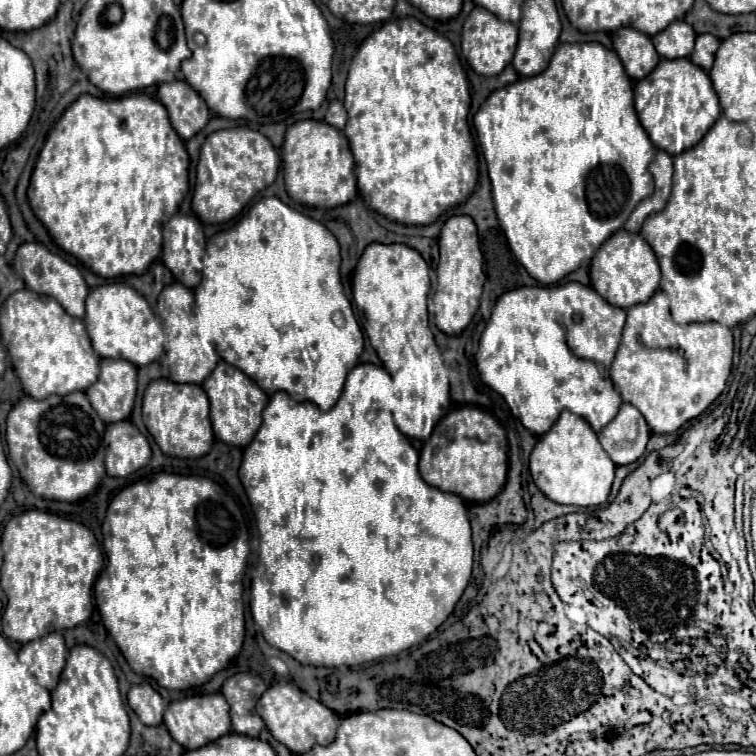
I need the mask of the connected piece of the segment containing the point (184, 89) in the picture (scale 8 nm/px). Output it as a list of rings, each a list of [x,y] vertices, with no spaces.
[[[185,81],[159,85],[157,97],[165,105],[171,125],[173,129],[177,129],[177,135],[183,141],[197,135],[211,117],[205,101]]]

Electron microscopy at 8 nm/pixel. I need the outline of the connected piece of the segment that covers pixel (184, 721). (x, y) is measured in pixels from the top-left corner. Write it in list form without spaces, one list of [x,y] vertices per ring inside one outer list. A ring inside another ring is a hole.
[[[221,693],[213,695],[195,695],[185,697],[177,703],[171,703],[167,711],[163,713],[163,723],[167,725],[171,737],[185,749],[199,749],[201,745],[209,745],[217,741],[217,737],[223,737],[225,733],[231,733],[231,717],[229,717],[229,705]]]

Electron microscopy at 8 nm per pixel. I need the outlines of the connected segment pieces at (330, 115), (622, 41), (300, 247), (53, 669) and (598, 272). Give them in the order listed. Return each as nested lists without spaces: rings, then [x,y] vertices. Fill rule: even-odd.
[[[337,99],[331,101],[331,105],[329,105],[329,109],[327,109],[327,115],[325,115],[325,121],[327,121],[329,125],[333,125],[335,129],[339,129],[339,131],[345,127],[347,113],[345,113],[341,101],[337,101]]]
[[[621,27],[611,33],[613,49],[621,57],[621,63],[627,71],[627,75],[633,81],[645,79],[659,63],[659,55],[649,39],[649,35],[633,29],[633,27]]]
[[[267,197],[267,199],[261,199],[259,203],[255,203],[237,227],[233,227],[229,231],[221,231],[221,233],[217,233],[211,238],[205,236],[204,254],[205,257],[201,257],[201,261],[203,261],[203,279],[201,271],[201,283],[195,289],[195,303],[197,303],[197,309],[199,309],[201,317],[205,319],[205,323],[211,325],[211,337],[213,337],[213,343],[217,347],[217,353],[225,361],[229,361],[231,365],[237,365],[237,369],[241,369],[257,385],[261,385],[261,389],[265,389],[267,395],[273,395],[277,391],[285,391],[299,403],[311,401],[321,411],[329,411],[337,403],[337,399],[343,391],[347,373],[357,365],[357,361],[363,353],[363,333],[361,333],[361,327],[359,327],[359,323],[353,315],[351,303],[343,293],[343,285],[341,285],[341,277],[339,277],[339,267],[341,267],[339,243],[331,235],[331,231],[325,225],[321,225],[319,221],[315,221],[311,217],[305,217],[303,213],[299,213],[299,211],[291,209],[289,205],[281,203],[277,197]]]
[[[49,633],[47,637],[23,645],[23,649],[15,653],[23,669],[29,671],[37,683],[45,685],[49,691],[55,689],[67,657],[67,647],[61,633]]]
[[[619,229],[595,253],[595,257],[591,261],[589,277],[591,277],[591,287],[601,297],[605,297],[605,301],[609,301],[615,307],[629,309],[637,303],[649,301],[649,297],[659,289],[661,269],[659,269],[655,253],[651,251],[651,247],[647,245],[647,241],[641,235]]]

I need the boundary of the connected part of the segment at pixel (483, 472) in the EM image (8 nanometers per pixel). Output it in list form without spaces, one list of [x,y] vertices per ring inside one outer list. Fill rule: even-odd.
[[[475,407],[451,411],[437,425],[437,433],[423,445],[419,473],[429,485],[461,495],[465,501],[485,503],[493,499],[503,489],[507,477],[507,437],[503,427],[493,415]]]

